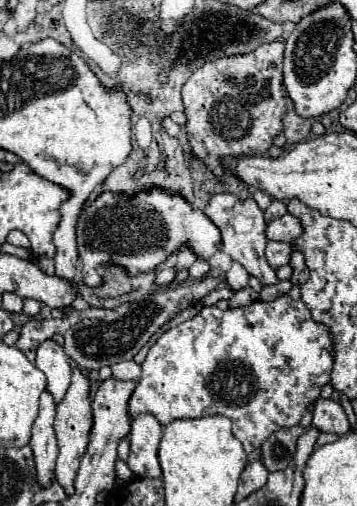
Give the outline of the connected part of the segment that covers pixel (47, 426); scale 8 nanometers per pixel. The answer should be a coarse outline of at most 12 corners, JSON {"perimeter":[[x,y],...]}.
{"perimeter":[[43,391],[29,447],[41,487],[53,483],[59,447],[53,397]]}

